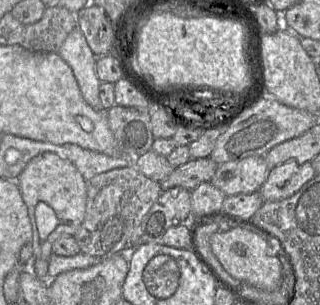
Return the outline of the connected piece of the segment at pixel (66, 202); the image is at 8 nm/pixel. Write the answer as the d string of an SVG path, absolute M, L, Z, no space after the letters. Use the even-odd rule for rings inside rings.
M44 152L29 161L16 182L31 221L33 255L49 259L53 253L52 244L61 236L74 236L84 220L86 180L68 159L53 152Z

